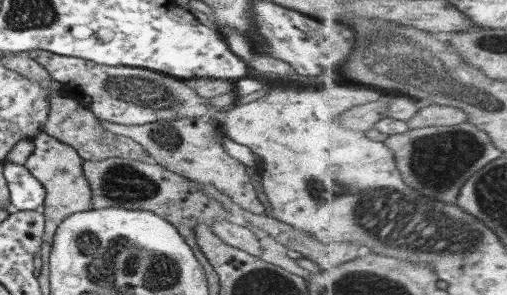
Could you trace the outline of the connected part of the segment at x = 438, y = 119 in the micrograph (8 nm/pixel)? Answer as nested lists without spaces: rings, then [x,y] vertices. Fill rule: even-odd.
[[[429,105],[422,106],[417,111],[417,115],[407,121],[411,130],[431,126],[455,126],[469,122],[469,114],[465,110],[451,106]]]

